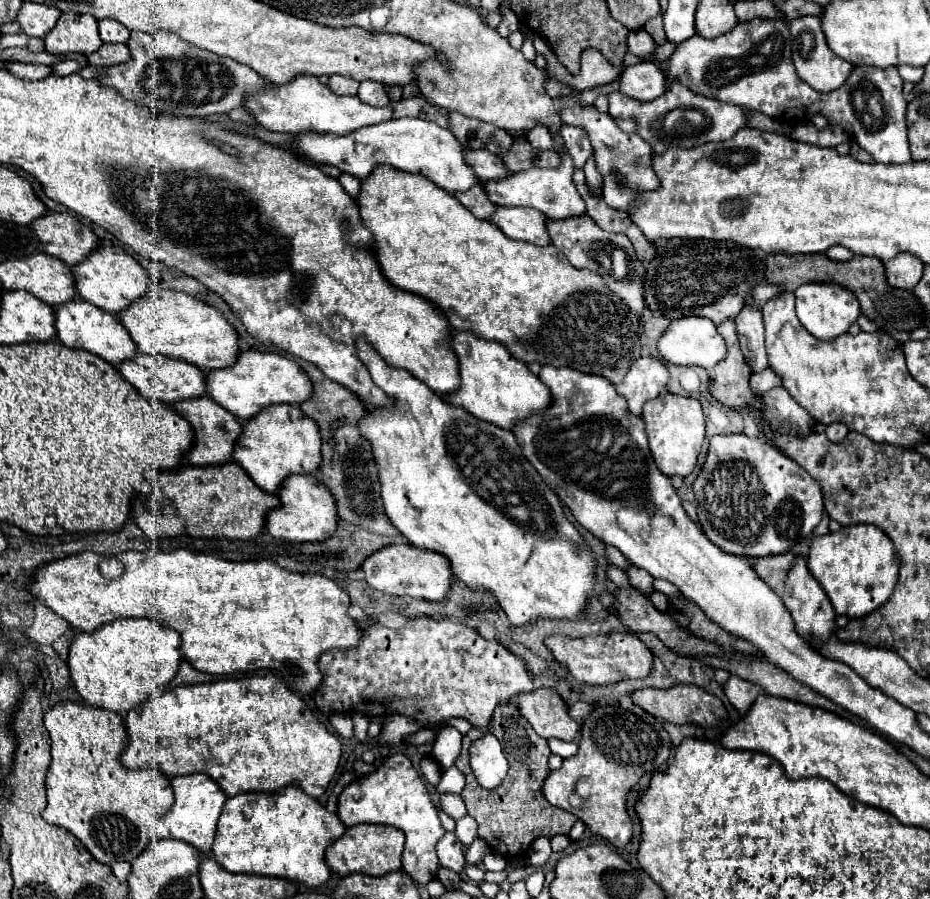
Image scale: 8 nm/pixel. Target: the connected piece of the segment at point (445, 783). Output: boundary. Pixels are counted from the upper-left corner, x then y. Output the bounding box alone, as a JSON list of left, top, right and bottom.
[436,765,466,793]

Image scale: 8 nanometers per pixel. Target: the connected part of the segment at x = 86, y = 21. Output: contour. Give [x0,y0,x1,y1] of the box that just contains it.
[44,13,102,55]

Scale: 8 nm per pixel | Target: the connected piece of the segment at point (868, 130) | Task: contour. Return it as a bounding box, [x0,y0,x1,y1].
[662,17,910,163]

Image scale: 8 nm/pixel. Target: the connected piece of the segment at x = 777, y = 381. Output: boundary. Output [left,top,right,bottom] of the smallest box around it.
[750,367,782,395]

